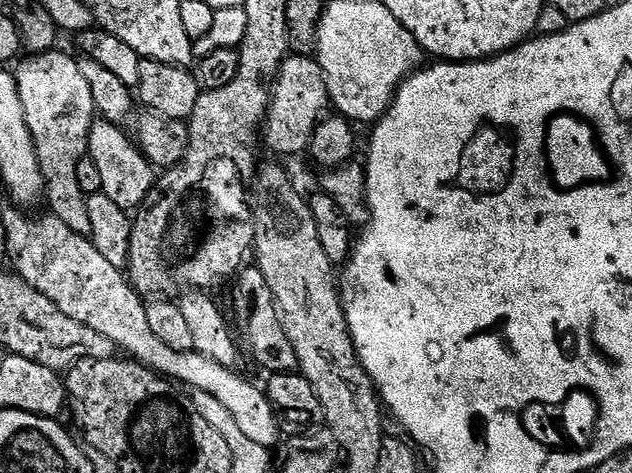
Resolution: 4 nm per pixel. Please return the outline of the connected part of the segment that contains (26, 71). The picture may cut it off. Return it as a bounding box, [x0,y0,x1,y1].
[16,52,97,237]

